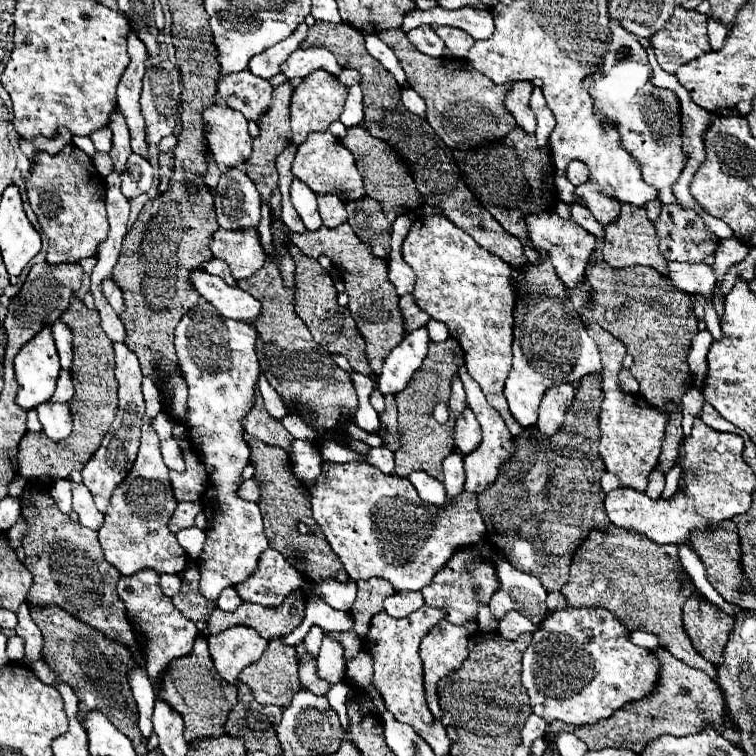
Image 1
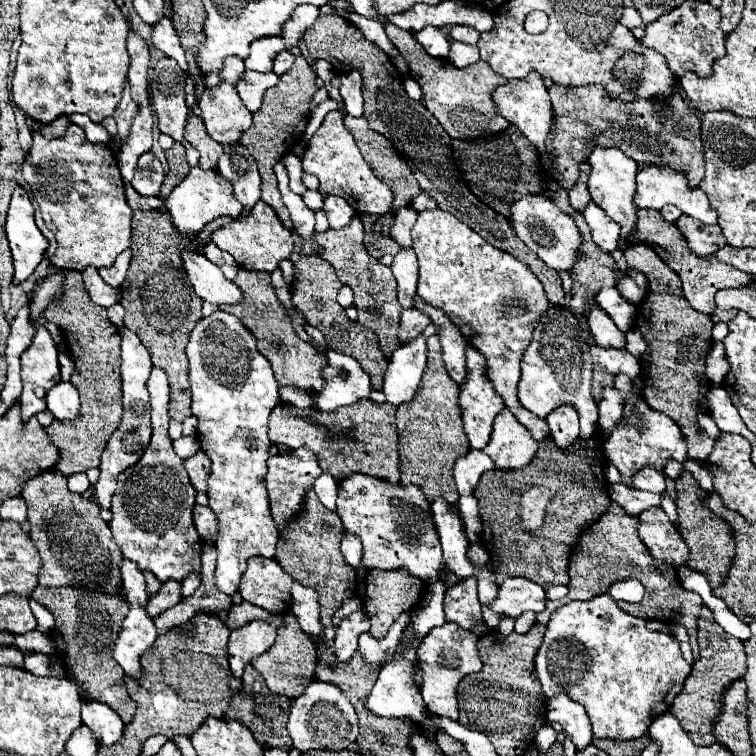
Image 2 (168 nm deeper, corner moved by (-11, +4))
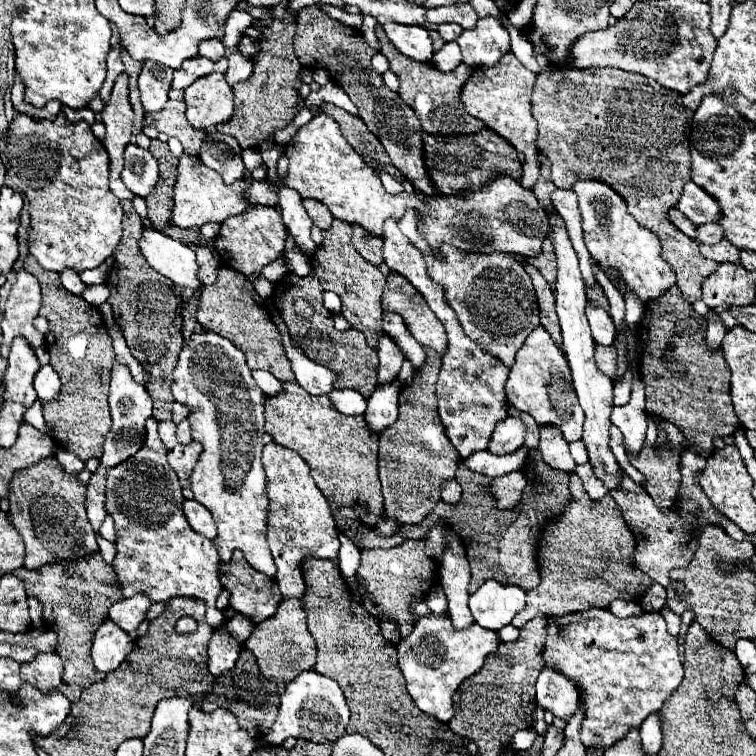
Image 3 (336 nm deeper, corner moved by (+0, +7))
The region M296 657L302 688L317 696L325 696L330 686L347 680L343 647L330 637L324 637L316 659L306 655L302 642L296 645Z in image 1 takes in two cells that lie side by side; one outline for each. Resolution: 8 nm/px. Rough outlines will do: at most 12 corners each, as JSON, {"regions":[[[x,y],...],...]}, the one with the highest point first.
{"regions":[[[324,637],[316,675],[327,685],[347,680],[343,647]],[[296,645],[302,688],[317,696],[330,689],[316,675],[316,659]]]}

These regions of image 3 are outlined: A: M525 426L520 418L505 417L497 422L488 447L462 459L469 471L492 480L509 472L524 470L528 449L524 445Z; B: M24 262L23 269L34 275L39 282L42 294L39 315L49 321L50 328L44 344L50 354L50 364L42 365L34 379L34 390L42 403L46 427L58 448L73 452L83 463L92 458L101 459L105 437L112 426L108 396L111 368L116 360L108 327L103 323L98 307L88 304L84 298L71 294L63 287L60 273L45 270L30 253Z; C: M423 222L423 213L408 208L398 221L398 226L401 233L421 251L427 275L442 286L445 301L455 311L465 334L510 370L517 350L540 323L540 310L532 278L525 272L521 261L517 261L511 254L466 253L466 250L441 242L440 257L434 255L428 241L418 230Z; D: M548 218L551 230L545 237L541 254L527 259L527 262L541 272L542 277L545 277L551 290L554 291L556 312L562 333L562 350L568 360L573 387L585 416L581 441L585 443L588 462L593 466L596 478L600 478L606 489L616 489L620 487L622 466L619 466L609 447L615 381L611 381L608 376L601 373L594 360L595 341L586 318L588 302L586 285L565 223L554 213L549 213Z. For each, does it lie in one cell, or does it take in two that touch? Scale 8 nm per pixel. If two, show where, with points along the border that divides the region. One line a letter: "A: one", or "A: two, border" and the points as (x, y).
A: two, border (524, 445), (510, 453), (501, 455), (491, 453), (486, 448)
B: two, border (50, 364), (60, 380), (60, 392), (54, 399), (41, 402)
C: one
D: two, border (550, 233), (553, 241), (553, 253), (556, 256), (554, 291)

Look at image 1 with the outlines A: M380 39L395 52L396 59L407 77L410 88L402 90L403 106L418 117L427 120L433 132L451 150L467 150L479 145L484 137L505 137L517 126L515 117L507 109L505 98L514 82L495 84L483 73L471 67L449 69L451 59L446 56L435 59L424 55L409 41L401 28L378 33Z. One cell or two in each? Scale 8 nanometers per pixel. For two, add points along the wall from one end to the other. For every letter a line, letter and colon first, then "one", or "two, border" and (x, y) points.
A: two, border (409, 88), (412, 88), (425, 104), (424, 118)

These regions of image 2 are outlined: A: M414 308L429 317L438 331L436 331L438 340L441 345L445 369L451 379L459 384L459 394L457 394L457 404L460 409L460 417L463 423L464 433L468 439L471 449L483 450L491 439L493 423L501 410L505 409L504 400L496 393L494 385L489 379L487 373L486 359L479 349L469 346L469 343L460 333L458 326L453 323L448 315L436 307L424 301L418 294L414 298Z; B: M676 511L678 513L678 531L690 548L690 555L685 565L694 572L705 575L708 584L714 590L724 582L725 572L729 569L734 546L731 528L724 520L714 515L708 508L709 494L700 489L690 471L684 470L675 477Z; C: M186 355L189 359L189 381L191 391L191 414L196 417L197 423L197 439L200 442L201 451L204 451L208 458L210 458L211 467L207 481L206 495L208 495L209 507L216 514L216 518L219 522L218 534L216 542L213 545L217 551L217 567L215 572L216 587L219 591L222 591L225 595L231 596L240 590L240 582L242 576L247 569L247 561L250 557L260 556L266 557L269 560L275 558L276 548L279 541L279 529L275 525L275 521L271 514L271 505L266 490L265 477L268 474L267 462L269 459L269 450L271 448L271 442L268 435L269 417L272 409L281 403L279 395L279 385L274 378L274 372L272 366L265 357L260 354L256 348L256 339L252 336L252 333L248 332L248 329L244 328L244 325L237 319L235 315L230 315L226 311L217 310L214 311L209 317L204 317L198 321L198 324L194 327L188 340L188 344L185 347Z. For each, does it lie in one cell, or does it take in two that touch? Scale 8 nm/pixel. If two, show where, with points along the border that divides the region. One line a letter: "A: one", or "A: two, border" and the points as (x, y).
A: two, border (468, 345), (464, 350), (464, 379), (460, 384)
B: one
C: one

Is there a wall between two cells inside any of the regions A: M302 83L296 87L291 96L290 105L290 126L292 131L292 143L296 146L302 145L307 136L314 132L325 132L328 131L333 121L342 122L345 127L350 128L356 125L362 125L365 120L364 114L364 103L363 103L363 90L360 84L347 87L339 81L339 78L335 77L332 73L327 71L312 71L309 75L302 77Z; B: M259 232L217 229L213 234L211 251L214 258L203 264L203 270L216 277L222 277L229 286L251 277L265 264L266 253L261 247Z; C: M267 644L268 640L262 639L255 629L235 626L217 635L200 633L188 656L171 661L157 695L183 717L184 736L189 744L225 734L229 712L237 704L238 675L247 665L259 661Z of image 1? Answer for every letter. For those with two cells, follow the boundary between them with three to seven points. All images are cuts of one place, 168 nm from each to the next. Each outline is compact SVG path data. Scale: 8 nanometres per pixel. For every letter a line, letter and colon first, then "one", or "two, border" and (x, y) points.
A: two, border (348, 88), (343, 110), (338, 119)
B: two, border (214, 258), (220, 258), (238, 281)
C: two, border (207, 634), (208, 653), (215, 670), (228, 682), (235, 684)

